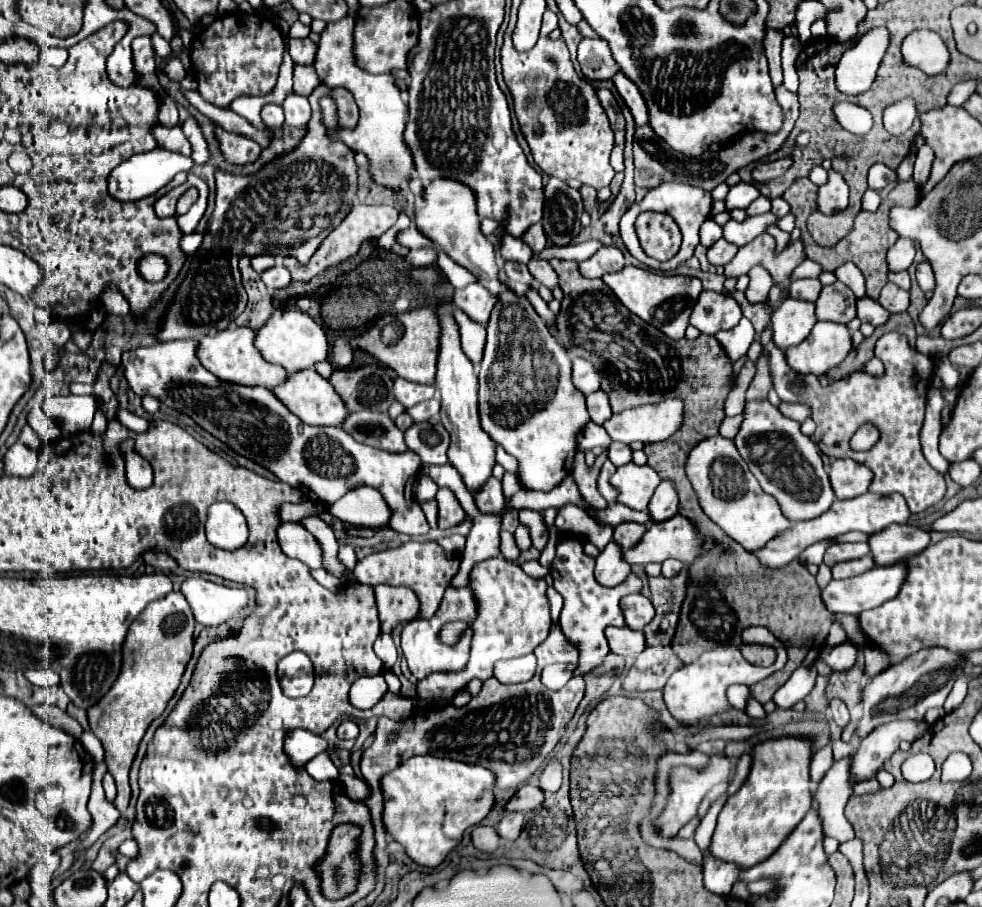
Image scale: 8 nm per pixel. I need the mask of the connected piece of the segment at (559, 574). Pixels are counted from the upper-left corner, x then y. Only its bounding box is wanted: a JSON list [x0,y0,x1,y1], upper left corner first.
[551,537,641,673]

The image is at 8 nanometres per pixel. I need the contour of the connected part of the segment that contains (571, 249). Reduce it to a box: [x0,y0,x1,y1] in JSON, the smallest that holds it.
[539,241,601,261]

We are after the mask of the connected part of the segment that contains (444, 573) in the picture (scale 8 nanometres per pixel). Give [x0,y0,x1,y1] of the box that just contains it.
[353,543,461,619]

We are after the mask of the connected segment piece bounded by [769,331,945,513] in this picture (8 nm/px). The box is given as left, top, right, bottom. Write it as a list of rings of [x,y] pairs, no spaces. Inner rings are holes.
[[[895,331],[877,339],[875,357],[879,357],[885,365],[883,375],[875,377],[865,371],[857,371],[823,387],[815,377],[805,377],[803,381],[801,375],[789,369],[783,351],[779,351],[775,345],[769,345],[769,371],[773,389],[781,401],[805,403],[811,409],[811,417],[819,431],[817,445],[827,457],[849,457],[857,463],[863,463],[873,471],[873,481],[869,485],[871,493],[901,493],[911,513],[921,513],[927,507],[939,503],[945,495],[943,475],[925,461],[919,445],[919,429],[923,425],[927,391],[933,383],[937,361],[931,355],[919,353],[909,345],[907,337]],[[865,423],[871,423],[879,429],[879,441],[869,451],[853,451],[849,439]]]

